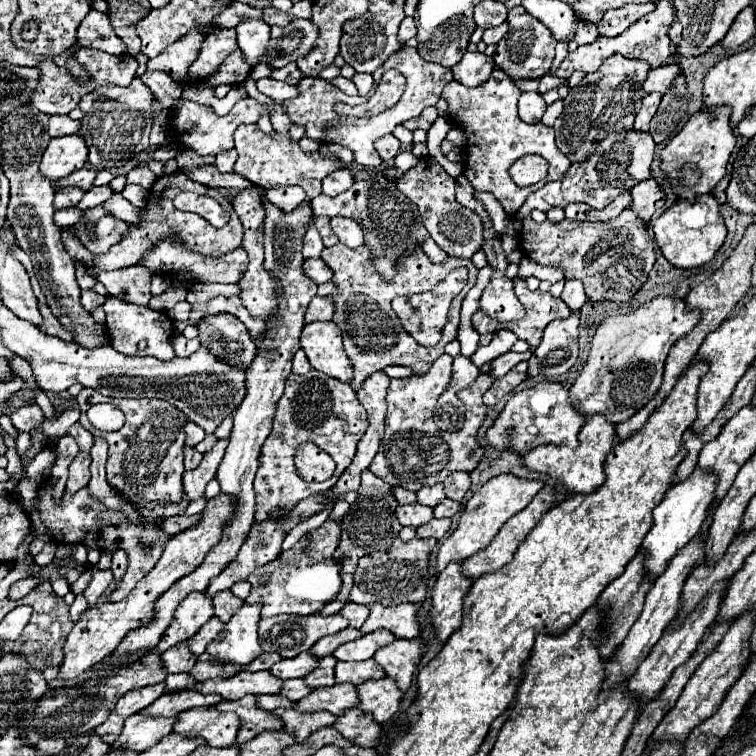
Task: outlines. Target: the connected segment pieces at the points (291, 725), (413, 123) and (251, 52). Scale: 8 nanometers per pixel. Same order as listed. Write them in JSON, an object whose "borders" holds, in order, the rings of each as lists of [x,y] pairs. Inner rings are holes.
{"borders":[[[[280,708],[276,712],[282,714],[282,720],[286,720],[284,730],[294,734],[296,742],[306,742],[306,738],[312,732],[326,728],[326,726],[334,726],[334,722],[336,722],[336,716],[328,714],[328,712],[298,712],[294,708],[290,708],[290,710]]],[[[434,106],[426,108],[418,118],[412,118],[412,120],[406,120],[402,126],[406,126],[408,130],[416,130],[416,128],[422,128],[422,130],[428,130],[432,126],[432,122],[438,118],[438,112]]],[[[246,18],[236,26],[238,46],[250,66],[258,64],[258,56],[266,52],[270,42],[270,26],[262,18]]]]}

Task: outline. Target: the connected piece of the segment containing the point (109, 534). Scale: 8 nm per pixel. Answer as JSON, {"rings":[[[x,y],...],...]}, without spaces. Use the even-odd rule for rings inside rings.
{"rings":[[[44,482],[42,488],[40,488],[40,504],[38,504],[38,510],[40,510],[40,518],[46,526],[46,530],[50,532],[52,540],[58,544],[82,544],[86,548],[100,548],[100,550],[106,550],[106,552],[116,552],[118,548],[122,548],[128,556],[128,570],[126,570],[126,576],[124,580],[120,580],[114,588],[114,592],[108,594],[108,600],[110,602],[118,602],[122,598],[126,598],[130,594],[130,590],[136,586],[136,582],[146,576],[158,562],[158,558],[162,556],[162,550],[168,542],[168,534],[162,532],[162,528],[158,526],[164,518],[168,516],[178,516],[178,514],[184,514],[184,510],[188,508],[190,504],[190,498],[188,496],[182,496],[182,500],[178,504],[174,502],[166,502],[166,500],[156,500],[156,502],[146,502],[146,500],[126,500],[126,504],[134,506],[134,510],[140,514],[142,518],[142,524],[134,524],[130,520],[126,520],[126,516],[122,512],[116,512],[116,510],[110,510],[106,508],[102,502],[98,502],[98,516],[96,512],[92,514],[92,510],[82,510],[80,506],[88,504],[96,504],[96,498],[84,488],[82,494],[62,494],[62,502],[54,502],[52,498],[52,482]],[[146,538],[156,538],[156,546],[152,548],[150,556],[142,556],[142,548],[138,548],[138,544],[146,544]]]}

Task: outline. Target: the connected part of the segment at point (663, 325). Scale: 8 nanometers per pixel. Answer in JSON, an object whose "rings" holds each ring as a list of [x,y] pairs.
{"rings":[[[658,296],[630,314],[604,318],[592,338],[590,356],[570,388],[570,402],[584,414],[602,414],[618,424],[642,410],[660,390],[664,362],[678,338],[700,322],[700,312],[688,312],[680,298]]]}

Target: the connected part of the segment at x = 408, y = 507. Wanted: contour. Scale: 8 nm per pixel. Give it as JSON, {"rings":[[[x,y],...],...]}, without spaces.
{"rings":[[[418,502],[398,506],[396,508],[396,516],[398,516],[402,526],[416,526],[416,528],[426,524],[426,522],[430,522],[434,518],[432,516],[432,508],[430,506],[422,506]]]}

